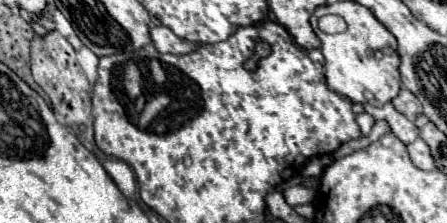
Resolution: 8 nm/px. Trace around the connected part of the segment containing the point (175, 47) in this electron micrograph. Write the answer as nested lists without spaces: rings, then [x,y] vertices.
[[[154,26],[150,28],[150,36],[154,40],[154,46],[158,52],[170,52],[170,54],[190,54],[198,48],[198,44],[178,38],[170,28],[166,26]]]

